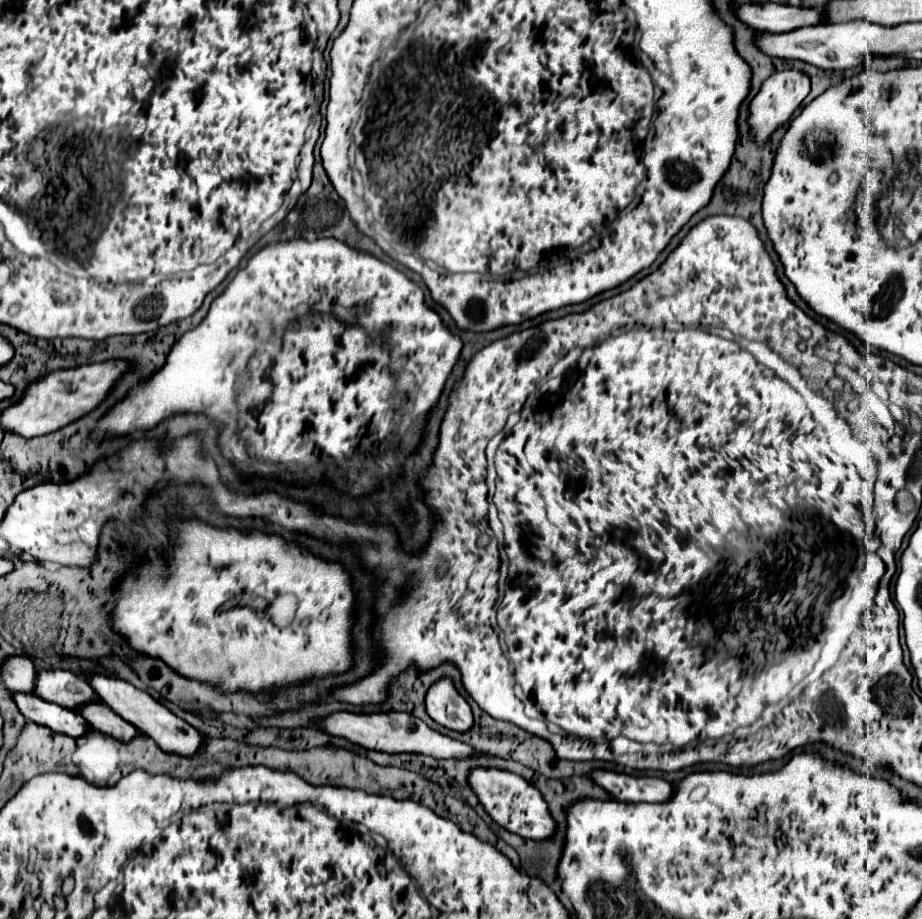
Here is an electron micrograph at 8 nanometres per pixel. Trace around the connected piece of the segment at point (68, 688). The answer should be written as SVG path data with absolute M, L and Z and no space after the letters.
M37 670L35 694L65 708L79 708L101 702L95 690L81 676L69 670Z

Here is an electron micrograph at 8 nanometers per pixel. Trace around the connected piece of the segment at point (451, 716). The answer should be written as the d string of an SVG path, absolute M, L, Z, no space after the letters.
M443 678L435 682L427 692L427 714L441 726L449 730L467 732L473 726L473 712L471 706L463 696L457 694L453 682Z

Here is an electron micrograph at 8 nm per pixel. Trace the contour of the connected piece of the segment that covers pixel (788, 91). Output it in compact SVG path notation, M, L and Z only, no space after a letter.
M781 70L781 72L775 72L773 76L769 76L759 94L753 98L751 102L751 116L749 116L749 124L751 124L751 136L755 142L765 142L771 132L785 124L791 114L799 108L799 104L803 102L803 98L809 94L809 78L807 74L799 72L799 70Z

